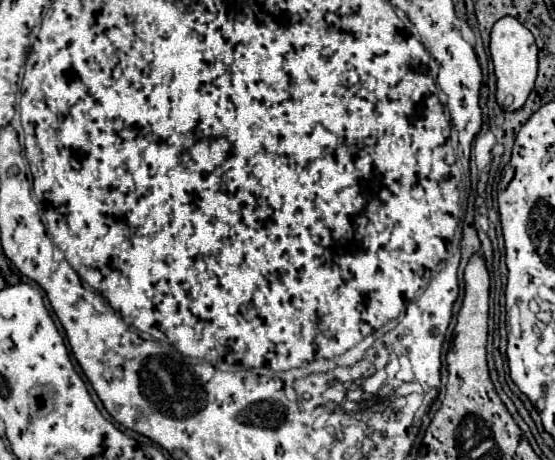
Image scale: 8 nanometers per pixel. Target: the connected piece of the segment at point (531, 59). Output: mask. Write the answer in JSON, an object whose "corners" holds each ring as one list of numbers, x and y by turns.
{"corners":[[503,16,501,20,495,22,491,30,491,60,495,66,495,76,497,76,497,104,507,110,519,110,529,92,533,90,535,78,537,78,537,44,533,34,513,16]]}

